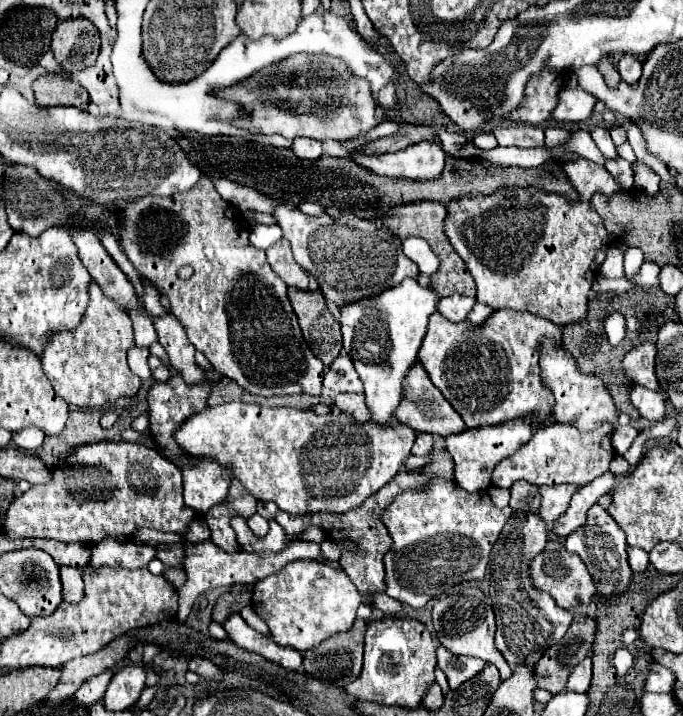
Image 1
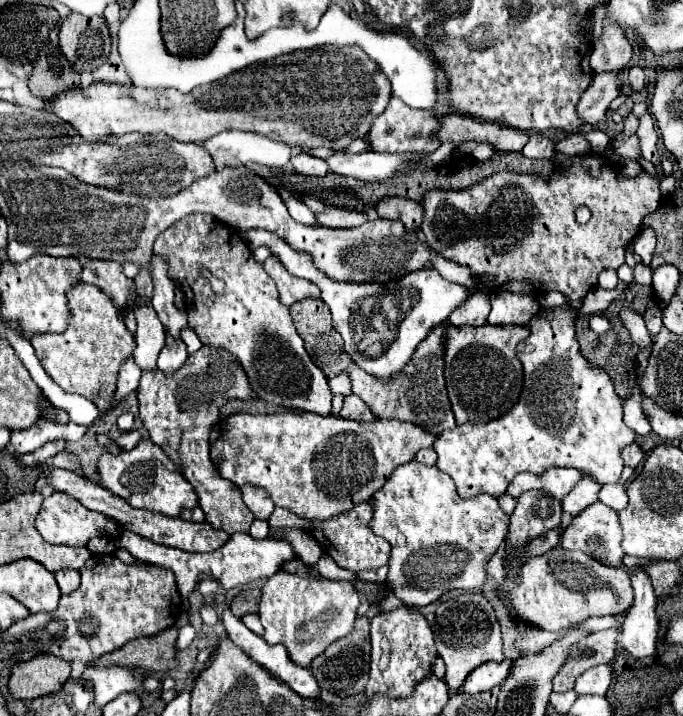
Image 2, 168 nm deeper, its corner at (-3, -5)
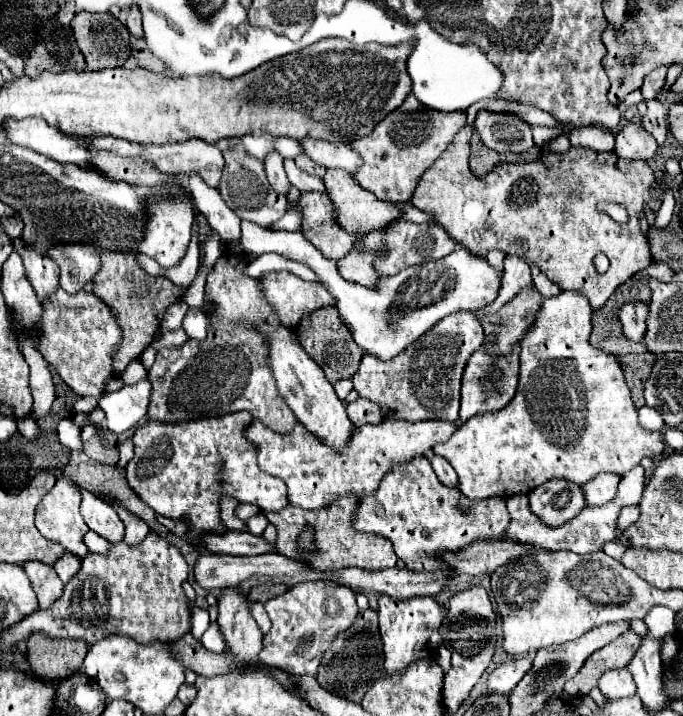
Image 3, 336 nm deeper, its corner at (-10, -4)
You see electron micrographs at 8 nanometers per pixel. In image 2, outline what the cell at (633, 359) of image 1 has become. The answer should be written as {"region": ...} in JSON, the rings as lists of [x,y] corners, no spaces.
{"region":[[[624,309],[624,311],[620,313],[620,317],[624,319],[624,325],[628,327],[632,341],[634,341],[640,349],[650,349],[650,347],[652,347],[652,339],[650,339],[650,333],[648,333],[648,329],[646,329],[644,319],[642,319],[638,313],[628,311],[628,309]]]}

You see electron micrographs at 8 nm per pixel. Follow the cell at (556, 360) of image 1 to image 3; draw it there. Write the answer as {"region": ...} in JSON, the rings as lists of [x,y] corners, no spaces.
{"region":[[[565,290],[565,294],[559,294],[559,296],[553,296],[553,298],[545,298],[543,300],[543,308],[539,312],[539,320],[535,322],[535,326],[531,328],[531,332],[521,340],[521,374],[519,374],[519,386],[517,386],[515,398],[503,410],[487,412],[487,414],[477,414],[475,418],[467,420],[465,424],[459,426],[459,430],[447,442],[441,442],[439,444],[439,456],[445,458],[455,468],[455,472],[459,474],[459,484],[461,484],[459,488],[461,488],[461,492],[467,498],[469,496],[511,498],[513,494],[529,494],[535,486],[539,486],[539,484],[543,484],[547,480],[553,480],[553,478],[567,478],[567,480],[583,486],[583,484],[587,484],[599,472],[613,472],[613,474],[623,476],[625,472],[629,472],[631,468],[635,468],[643,458],[655,458],[655,456],[661,456],[665,452],[667,446],[665,446],[663,434],[661,432],[655,432],[653,434],[653,432],[649,432],[649,430],[645,430],[645,428],[639,426],[637,408],[631,402],[631,394],[629,394],[629,388],[625,384],[623,370],[621,370],[619,362],[615,360],[615,356],[613,354],[607,354],[603,350],[597,350],[597,348],[593,348],[589,344],[591,314],[593,314],[593,308],[591,308],[589,300],[583,294]]]}

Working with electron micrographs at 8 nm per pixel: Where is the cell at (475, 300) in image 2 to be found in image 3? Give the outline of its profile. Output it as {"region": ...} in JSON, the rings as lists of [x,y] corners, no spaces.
{"region":[[[507,256],[504,260],[504,275],[503,286],[499,290],[499,296],[495,302],[491,302],[489,306],[485,306],[481,310],[481,314],[489,314],[489,312],[497,312],[503,304],[507,304],[521,288],[527,288],[531,286],[531,270],[529,270],[529,264],[519,258],[519,256]]]}

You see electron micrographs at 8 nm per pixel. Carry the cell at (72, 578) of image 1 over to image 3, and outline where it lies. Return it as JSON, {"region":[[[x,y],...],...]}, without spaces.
{"region":[[[65,552],[63,558],[59,558],[59,562],[55,562],[53,568],[55,568],[57,576],[61,578],[61,582],[69,582],[75,576],[75,572],[79,570],[79,566],[81,566],[81,558],[71,552]]]}

